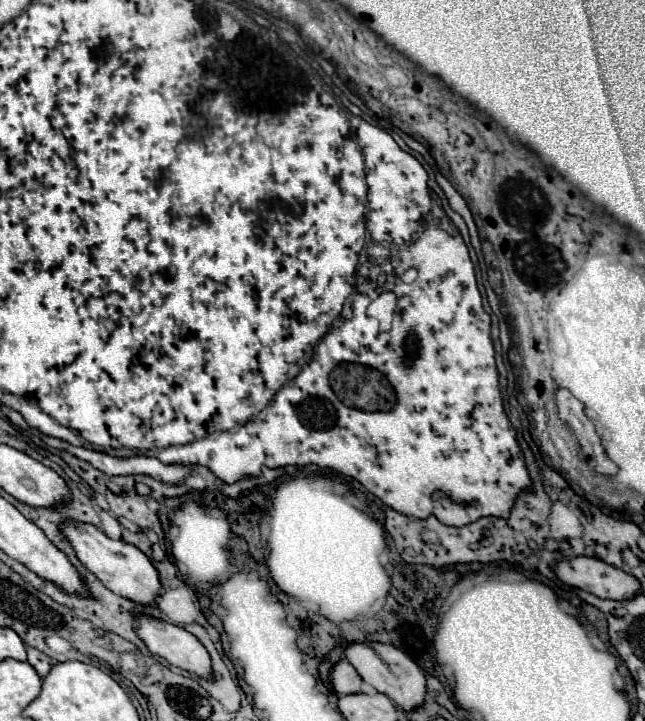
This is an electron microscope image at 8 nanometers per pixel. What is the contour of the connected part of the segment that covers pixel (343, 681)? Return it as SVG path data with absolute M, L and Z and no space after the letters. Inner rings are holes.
M340 660L328 674L330 684L336 694L356 694L362 692L362 678L348 660Z

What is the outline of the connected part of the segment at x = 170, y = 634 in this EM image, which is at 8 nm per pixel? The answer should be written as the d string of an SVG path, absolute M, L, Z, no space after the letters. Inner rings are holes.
M140 618L138 636L146 642L152 654L162 656L172 666L208 680L214 678L208 650L198 642L196 636L182 630L180 626L160 622L156 618Z

